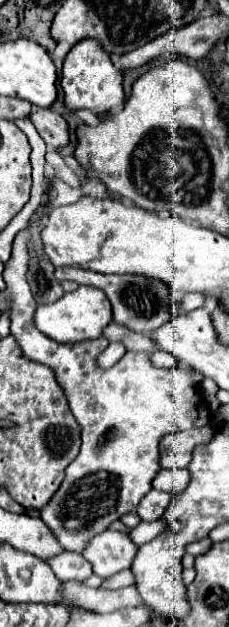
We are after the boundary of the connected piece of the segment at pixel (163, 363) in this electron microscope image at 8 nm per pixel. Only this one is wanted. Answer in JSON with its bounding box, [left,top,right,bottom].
[150,350,176,368]

